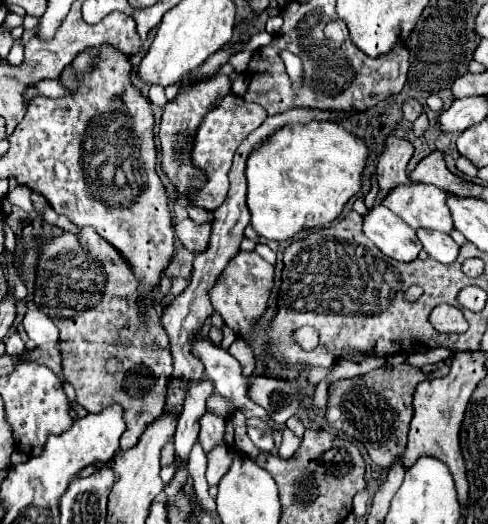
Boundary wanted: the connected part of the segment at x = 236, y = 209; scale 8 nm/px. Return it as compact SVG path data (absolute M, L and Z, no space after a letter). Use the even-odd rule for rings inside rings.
M297 108L297 110L287 110L283 114L275 114L275 116L269 116L255 132L251 132L251 136L247 136L247 140L243 140L243 144L237 148L235 152L235 158L233 158L233 166L229 170L229 180L231 180L231 188L229 188L229 194L225 198L225 202L213 212L213 232L211 232L211 238L209 238L209 246L207 250L203 250L195 262L193 262L193 272L191 272L191 280L189 280L189 286L179 294L175 296L169 304L165 304L161 308L161 322L163 322L163 328L169 336L169 346L171 346L171 354L173 354L173 374L171 374L171 382L169 382L169 388L167 388L167 408L171 410L179 410L183 408L183 400L185 400L185 392L191 384L195 384L197 380L201 380L203 376L203 366L199 364L199 360L195 360L195 356L191 356L191 348L189 348L189 338L193 334L199 332L203 320L207 316L213 314L213 308L211 308L211 302L209 302L209 296L207 292L211 290L211 284L215 284L219 272L229 264L229 260L235 256L235 252L239 252L239 244L243 240L243 230L245 226L249 224L249 208L246 204L246 192L247 181L245 177L245 160L249 156L249 152L261 142L267 138L267 134L275 132L277 128L281 126L287 126L287 124L305 124L305 122L311 122L311 120L337 120L337 118L343 118L345 114L349 112L319 112L319 110L309 110L309 108Z

